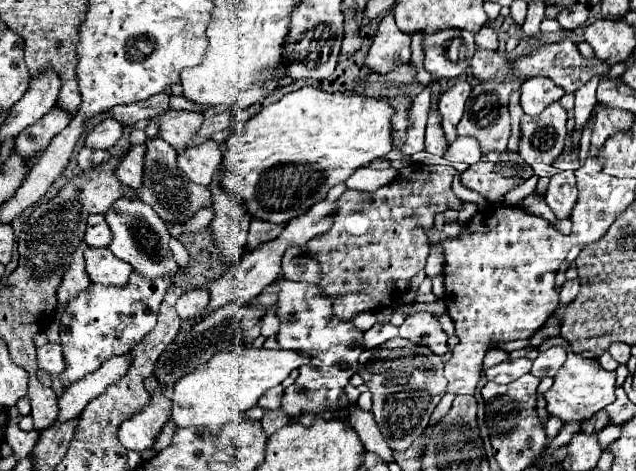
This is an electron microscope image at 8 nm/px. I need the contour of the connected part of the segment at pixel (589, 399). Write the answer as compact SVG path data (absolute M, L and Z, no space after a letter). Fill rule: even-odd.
M569 351L565 365L555 375L553 387L545 393L545 399L547 411L565 423L589 419L615 401L615 371L603 369L597 359L585 359Z

